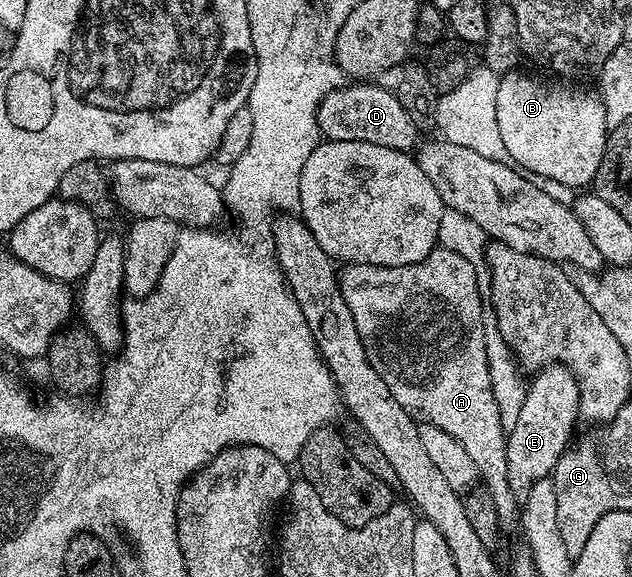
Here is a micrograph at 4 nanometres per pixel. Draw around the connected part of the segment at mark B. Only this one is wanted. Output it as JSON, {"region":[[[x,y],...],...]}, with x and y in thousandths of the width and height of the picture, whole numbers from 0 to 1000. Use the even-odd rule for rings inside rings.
{"region":[[[815,120],[788,139],[785,217],[791,217],[807,282],[839,303],[886,314],[886,321],[932,326],[959,256],[962,222],[953,172],[945,156],[921,151],[927,147],[862,135],[850,137]]]}

